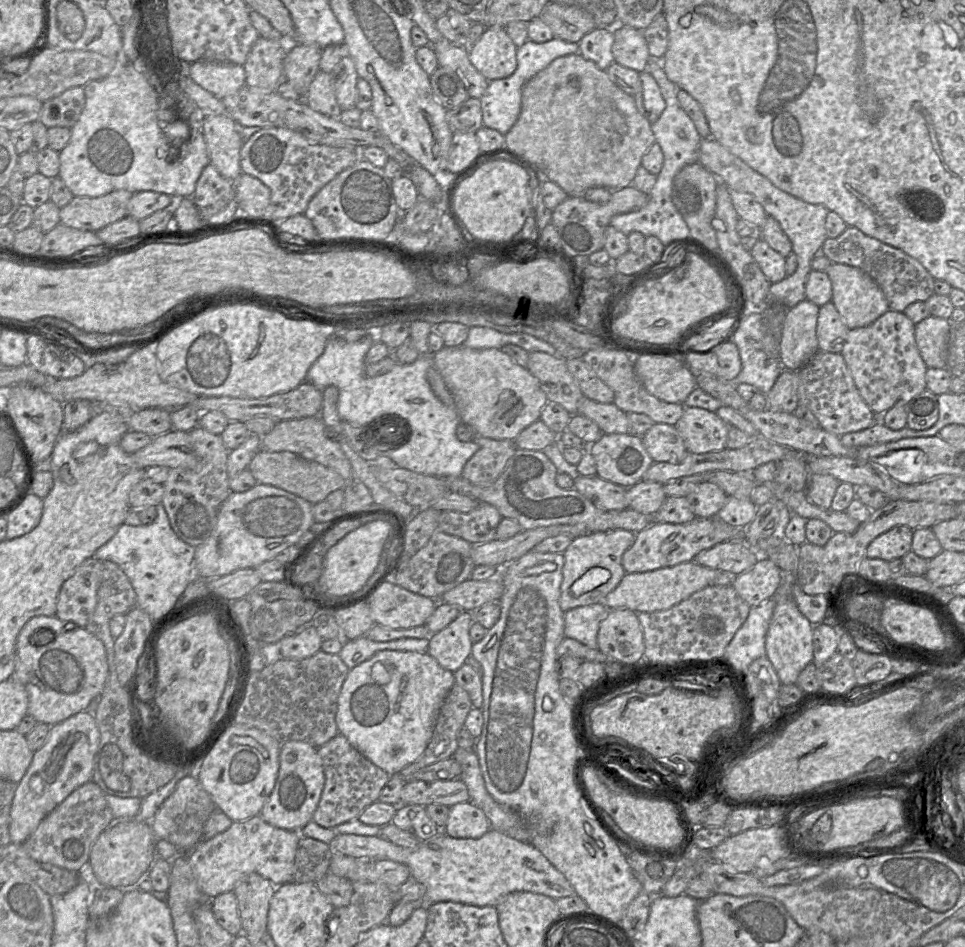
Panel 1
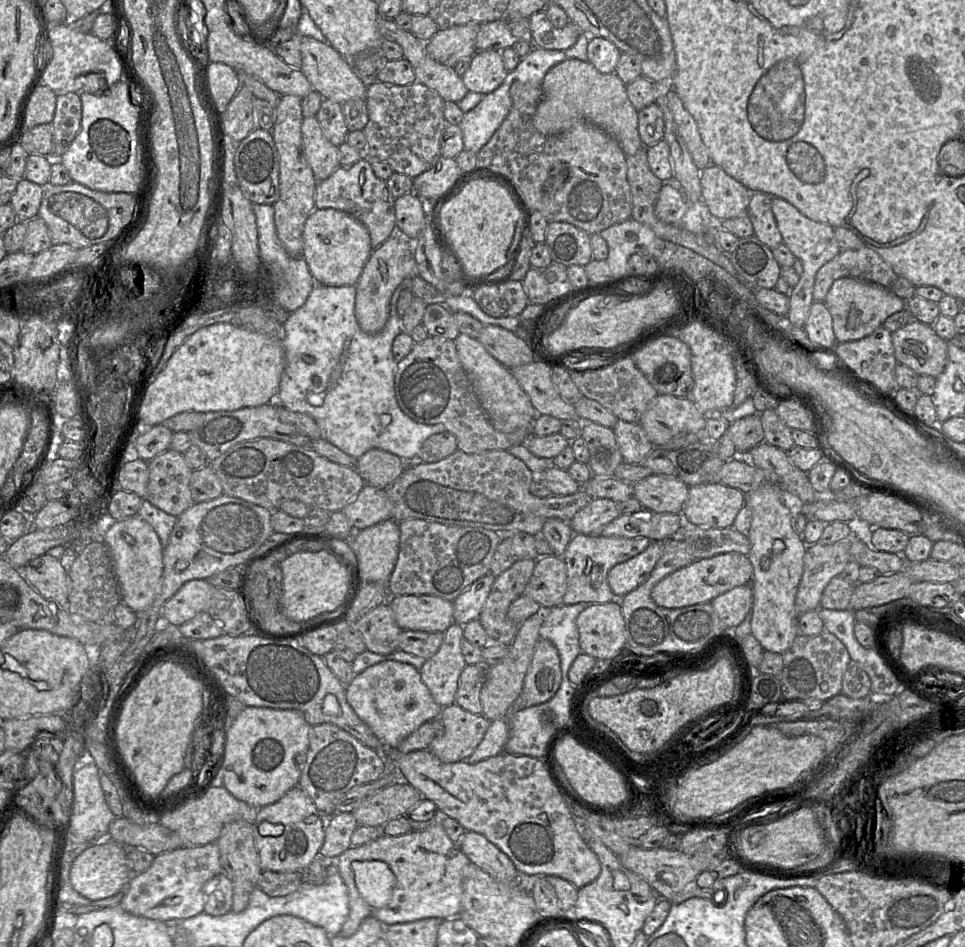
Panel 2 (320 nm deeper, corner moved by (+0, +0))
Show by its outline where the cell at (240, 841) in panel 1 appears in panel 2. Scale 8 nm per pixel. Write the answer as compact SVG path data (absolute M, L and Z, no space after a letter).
M216 842L161 853L155 856L148 870L132 875L120 907L128 913L161 921L193 917L204 912L205 883L221 872L220 852Z

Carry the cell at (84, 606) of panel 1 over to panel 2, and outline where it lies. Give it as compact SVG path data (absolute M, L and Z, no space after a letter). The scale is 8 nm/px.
M45 553L17 569L44 598L68 610L68 575L59 558Z

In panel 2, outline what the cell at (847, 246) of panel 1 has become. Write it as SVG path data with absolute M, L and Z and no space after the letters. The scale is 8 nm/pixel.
M863 245L857 250L840 251L837 256L817 271L813 287L814 301L824 302L832 283L842 277L853 277L873 282L906 301L915 295L915 286L911 282L898 275L873 249Z

